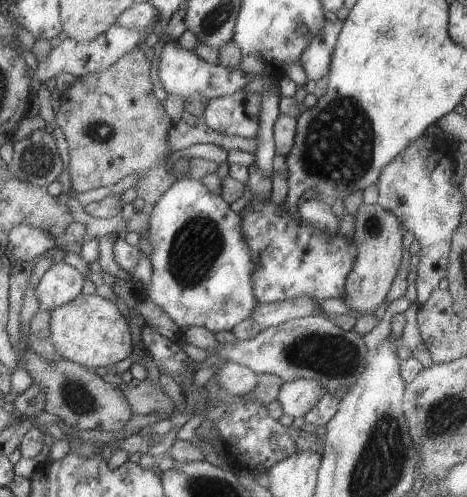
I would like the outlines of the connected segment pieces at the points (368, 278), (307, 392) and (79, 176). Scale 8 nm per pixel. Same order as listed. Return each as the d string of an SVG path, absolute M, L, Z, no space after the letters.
M362 202L358 206L353 240L359 251L353 269L347 276L345 286L347 298L344 302L349 300L357 311L374 314L374 310L376 311L386 298L392 281L396 278L398 268L400 268L404 249L402 236L405 231L399 218L393 212L382 208L378 203Z
M296 379L281 385L277 400L283 414L296 418L308 414L308 411L316 406L316 402L324 393L328 392L320 383Z
M131 46L129 47L127 53L120 57L111 67L108 67L104 71L100 71L97 73L90 73L81 77L76 77L75 82L63 91L61 97L59 98L60 108L58 112L55 113L55 122L56 126L60 126L60 128L64 132L64 136L67 140L69 146L69 155L71 161L69 163L69 174L72 182L73 189L76 192L86 192L86 190L90 190L92 188L98 188L101 186L110 186L112 184L116 184L121 178L128 176L129 174L139 174L139 181L137 182L138 186L138 196L144 200L144 202L148 202L148 204L155 204L157 200L178 180L173 175L172 165L166 164L164 159L169 154L171 148L168 146L166 140L167 128L170 128L172 124L171 118L166 114L166 111L163 107L163 102L159 100L155 95L152 88L152 82L149 78L150 71L150 62L146 59L144 55L144 51L141 46Z

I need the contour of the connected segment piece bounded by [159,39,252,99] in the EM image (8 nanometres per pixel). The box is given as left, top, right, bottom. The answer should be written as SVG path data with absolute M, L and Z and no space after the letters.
M178 39L169 40L163 48L161 63L159 64L159 80L168 95L186 98L196 93L207 99L234 94L237 90L244 89L246 84L252 81L251 76L243 71L240 65L225 67L220 64L210 64L204 61L195 50L180 47Z

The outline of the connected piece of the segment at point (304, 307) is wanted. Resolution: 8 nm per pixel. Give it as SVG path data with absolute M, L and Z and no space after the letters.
M298 297L277 303L258 303L249 317L255 320L263 330L288 322L291 319L320 315L319 304L320 302L307 297Z

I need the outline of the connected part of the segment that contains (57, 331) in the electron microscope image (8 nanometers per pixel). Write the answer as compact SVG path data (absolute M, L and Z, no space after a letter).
M80 293L68 304L55 308L50 316L50 340L55 344L60 357L96 369L98 366L111 368L132 353L134 346L126 317L116 303L100 295Z

